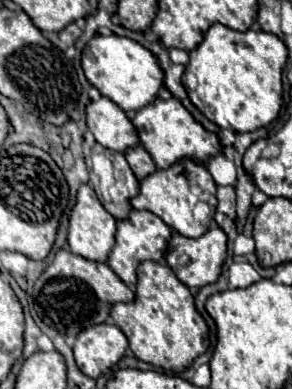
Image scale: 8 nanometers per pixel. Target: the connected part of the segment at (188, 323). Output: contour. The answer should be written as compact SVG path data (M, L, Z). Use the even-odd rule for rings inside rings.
M142 262L136 276L138 282L134 300L118 302L110 310L114 324L124 332L130 350L138 360L170 372L186 370L194 358L208 348L208 326L194 308L194 296L176 278L168 264Z

